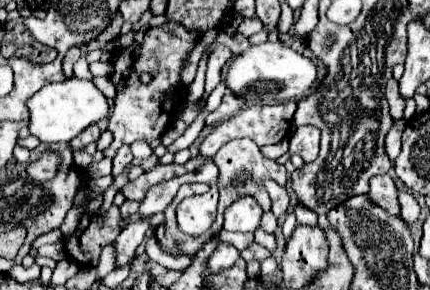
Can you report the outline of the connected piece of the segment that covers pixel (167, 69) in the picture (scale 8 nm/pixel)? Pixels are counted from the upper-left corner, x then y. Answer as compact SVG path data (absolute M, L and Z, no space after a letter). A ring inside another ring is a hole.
M165 23L163 27L155 27L149 33L145 33L145 43L131 45L127 49L119 49L113 55L115 71L113 73L113 83L117 85L117 97L113 111L109 115L109 131L113 133L113 143L105 149L105 157L113 157L115 151L121 145L131 145L137 139L143 139L147 143L155 141L169 125L169 115L165 111L165 99L163 93L179 93L183 91L179 83L179 71L185 55L195 47L199 39L191 35L185 29L179 29L177 23ZM141 73L151 73L153 81L151 83L141 83L139 75Z

